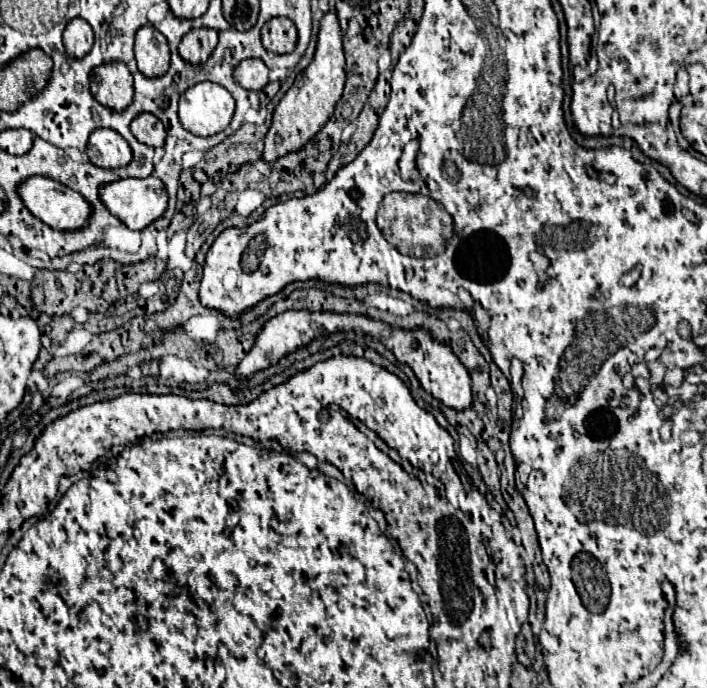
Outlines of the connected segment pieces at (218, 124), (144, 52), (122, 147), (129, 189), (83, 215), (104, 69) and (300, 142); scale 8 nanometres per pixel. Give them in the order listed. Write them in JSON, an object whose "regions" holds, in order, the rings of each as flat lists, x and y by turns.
{"regions":[[[200,82,184,92,178,104,182,126,196,136,222,132,234,116,232,94,214,82]],[[148,24,138,30,134,52,136,52,138,70,146,78,160,78,168,72,170,48,166,38,154,26]],[[106,128,94,130,90,134,86,154,94,166,106,170,124,168,132,162,132,150,128,142,120,134,116,134,116,130]],[[152,174,148,178,126,178,126,180,106,184,100,188,100,200,130,230,138,230,138,232,144,230,146,226,150,226,154,220,162,218,166,212,166,206,168,206,168,194,166,194,164,182]],[[32,176,32,178,28,178,24,184,20,184,18,194,20,194,20,198,24,200,26,208,28,208,38,220,42,220,44,224,48,224,48,226,54,228,54,230,74,232,74,230,86,228,88,222,90,222,92,206,88,204,88,200,86,200,80,192,70,190,68,186,64,186,64,184,60,184,60,182,52,180,52,178]],[[122,62,98,66,90,78,90,90,102,106,116,112,126,110,134,100,132,74]],[[330,10,322,18,318,46,316,46,312,64,302,74,296,76,294,86,286,92,286,96,280,100,280,104,274,110,274,120,264,140,264,154,262,154,264,162,272,164,286,154,302,150,320,132,320,128,334,114,338,100,342,98,342,90,346,82,344,68,346,64,344,64,344,52,342,52,342,32,336,22,336,12]]]}

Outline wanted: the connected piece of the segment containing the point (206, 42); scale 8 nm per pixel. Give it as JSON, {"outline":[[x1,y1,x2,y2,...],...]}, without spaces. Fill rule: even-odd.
{"outline":[[200,28,200,30,190,30,180,46,178,46,178,52,182,56,182,60,190,62,190,64,204,64,210,54,214,52,218,44,218,32,212,30,212,28]]}

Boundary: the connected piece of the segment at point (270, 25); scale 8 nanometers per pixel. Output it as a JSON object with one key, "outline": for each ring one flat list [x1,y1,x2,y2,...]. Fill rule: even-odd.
{"outline":[[272,18,262,26,262,44,274,54,290,54,296,42,298,30,290,18]]}

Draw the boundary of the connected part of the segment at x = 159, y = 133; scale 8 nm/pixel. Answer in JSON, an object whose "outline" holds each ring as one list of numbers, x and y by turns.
{"outline":[[154,114,136,116,130,124,130,130,136,136,136,140,146,146,158,148,158,146,164,146,166,142,166,128]]}

